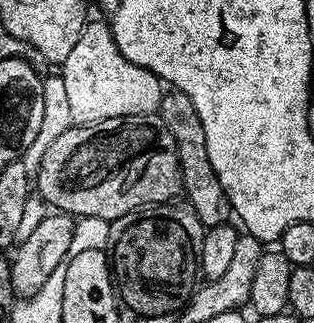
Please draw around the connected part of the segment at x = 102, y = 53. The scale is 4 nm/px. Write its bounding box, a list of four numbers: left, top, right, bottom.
[61,21,165,125]

